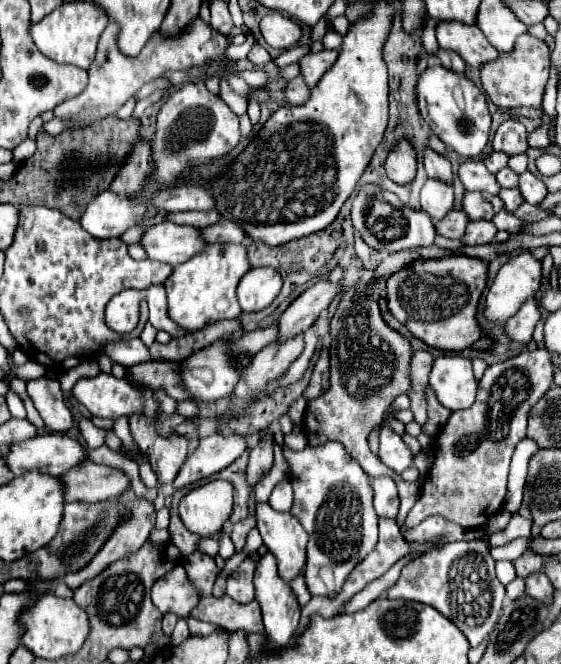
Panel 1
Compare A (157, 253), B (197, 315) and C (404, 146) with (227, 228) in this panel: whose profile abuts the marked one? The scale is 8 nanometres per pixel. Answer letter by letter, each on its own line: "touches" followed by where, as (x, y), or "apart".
A: touches (203, 237)
B: touches (226, 244)
C: apart

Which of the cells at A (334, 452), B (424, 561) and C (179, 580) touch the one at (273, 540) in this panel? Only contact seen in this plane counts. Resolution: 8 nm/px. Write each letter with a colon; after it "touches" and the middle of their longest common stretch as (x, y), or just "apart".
A: touches (308, 538)
B: apart
C: apart

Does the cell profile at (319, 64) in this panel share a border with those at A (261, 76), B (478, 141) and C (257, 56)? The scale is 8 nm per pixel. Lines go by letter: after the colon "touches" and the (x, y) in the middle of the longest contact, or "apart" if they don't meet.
A: apart
B: apart
C: apart

